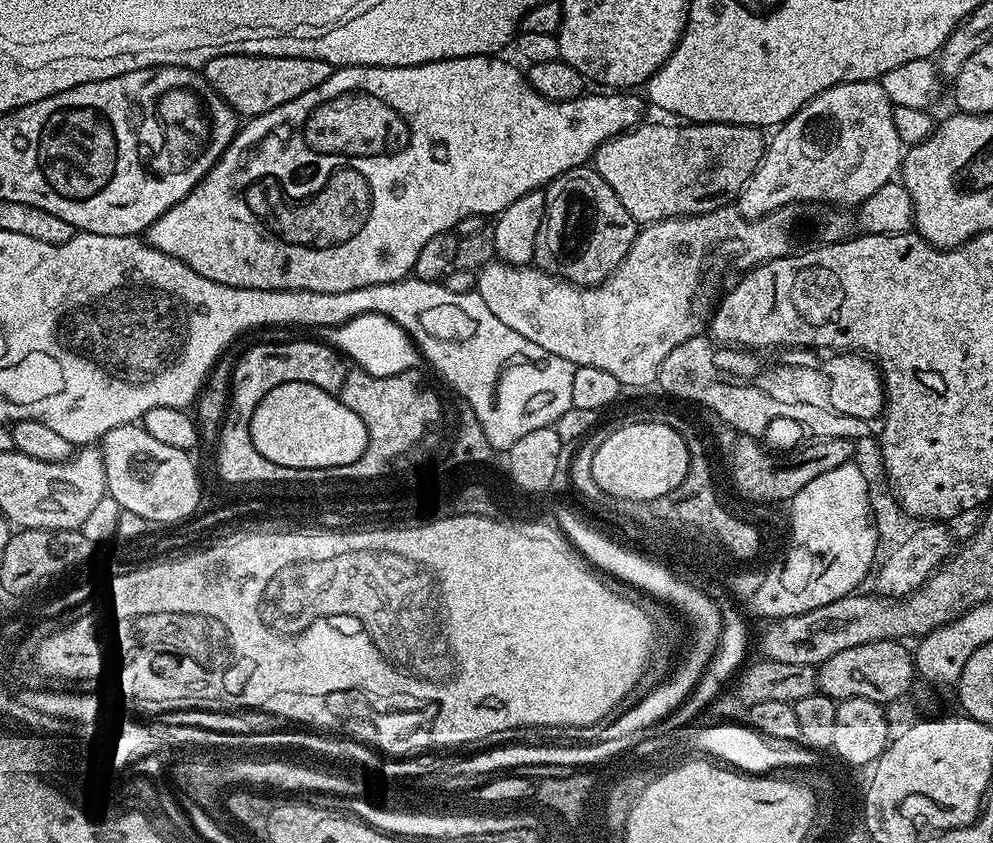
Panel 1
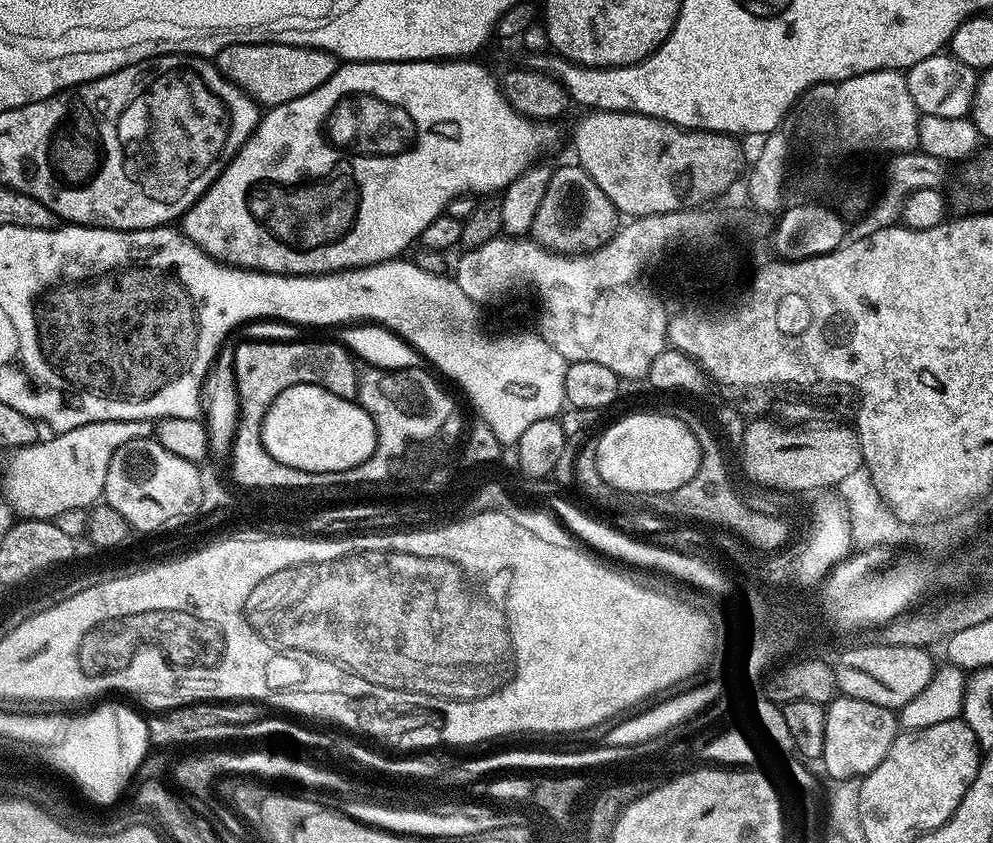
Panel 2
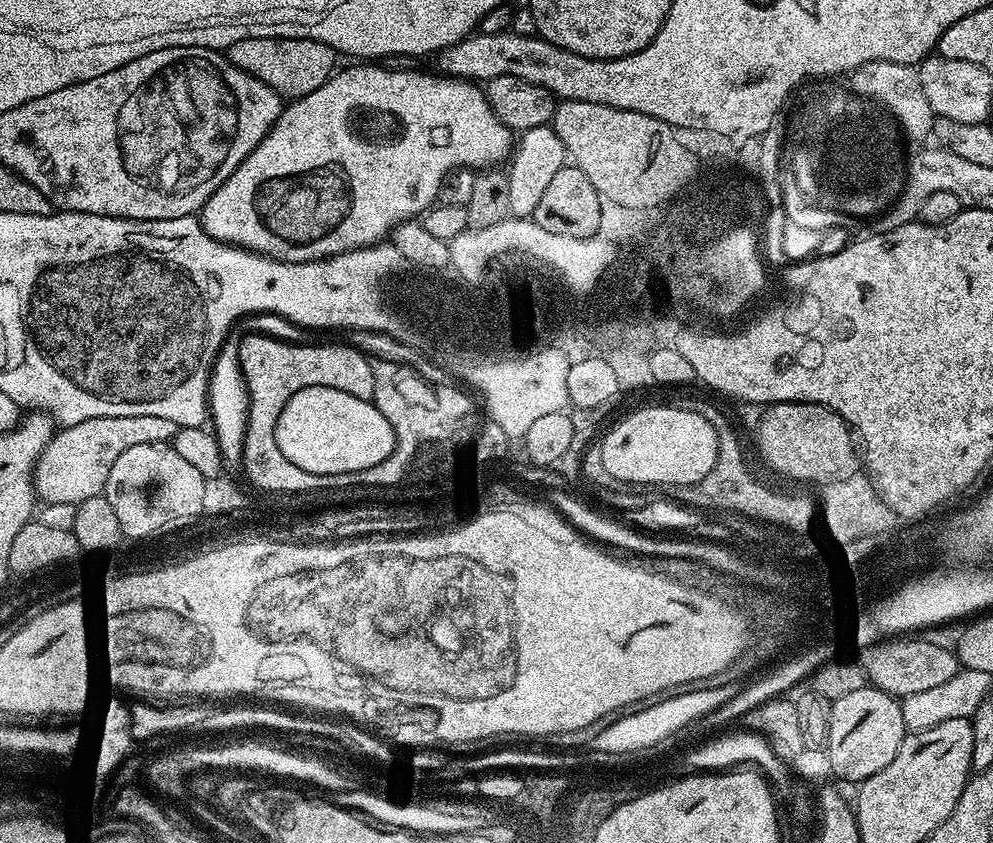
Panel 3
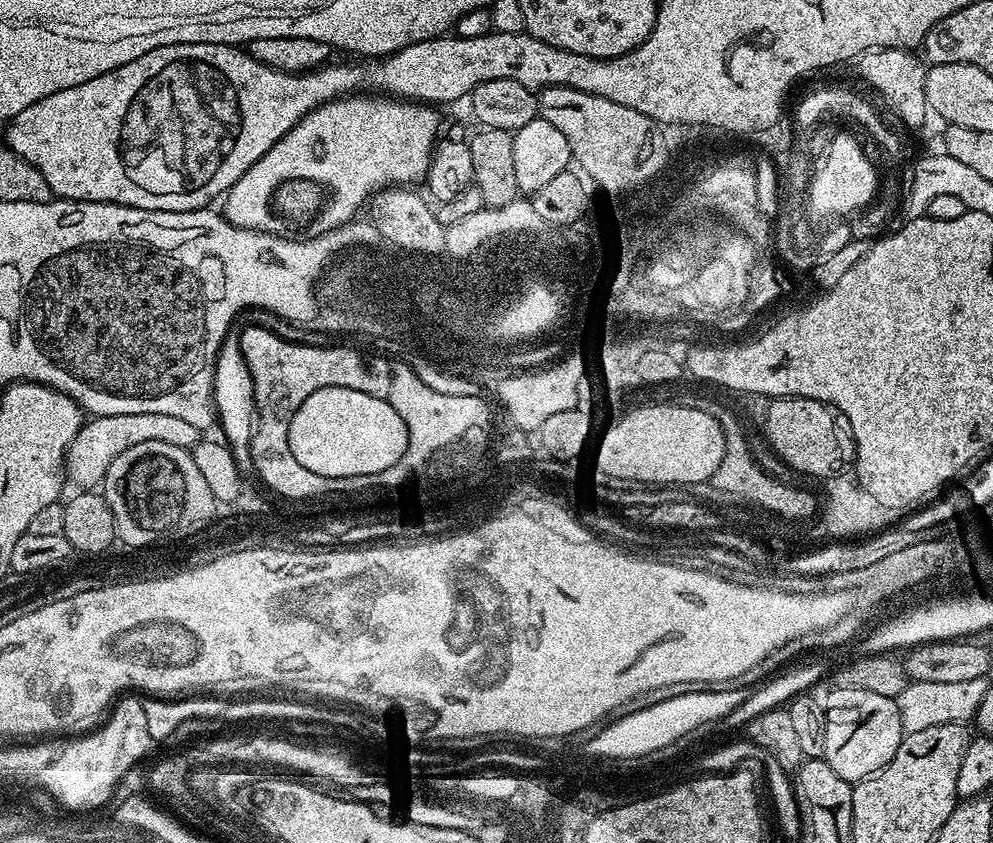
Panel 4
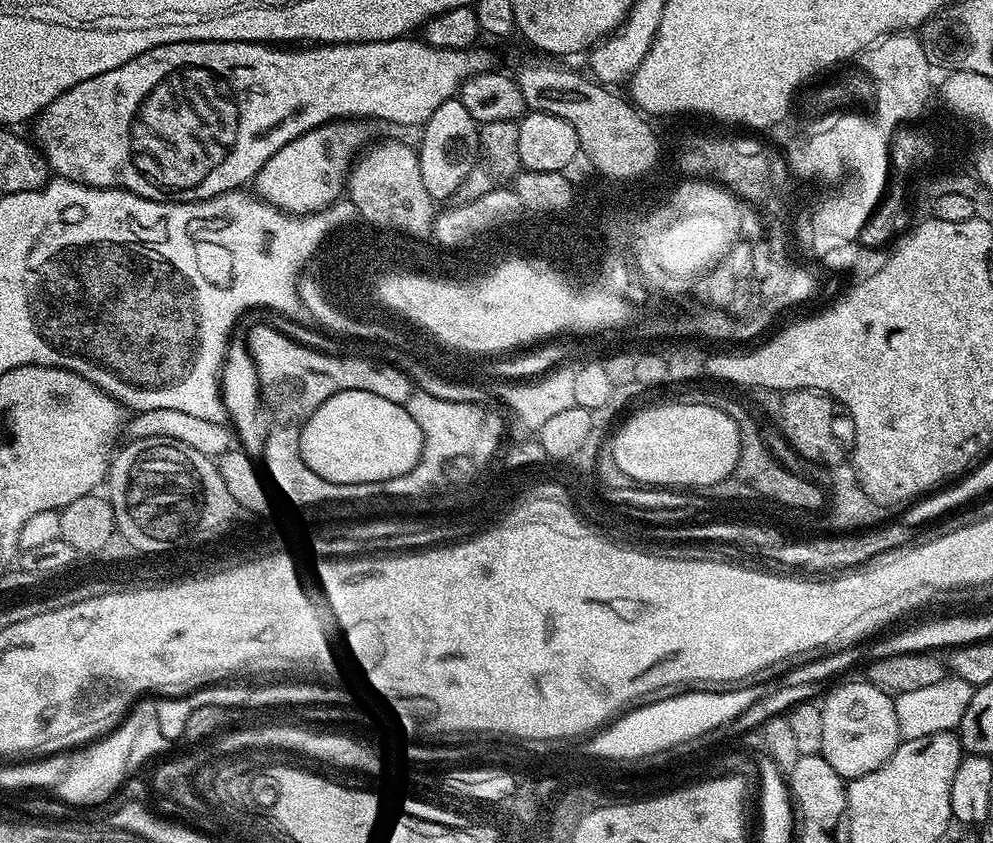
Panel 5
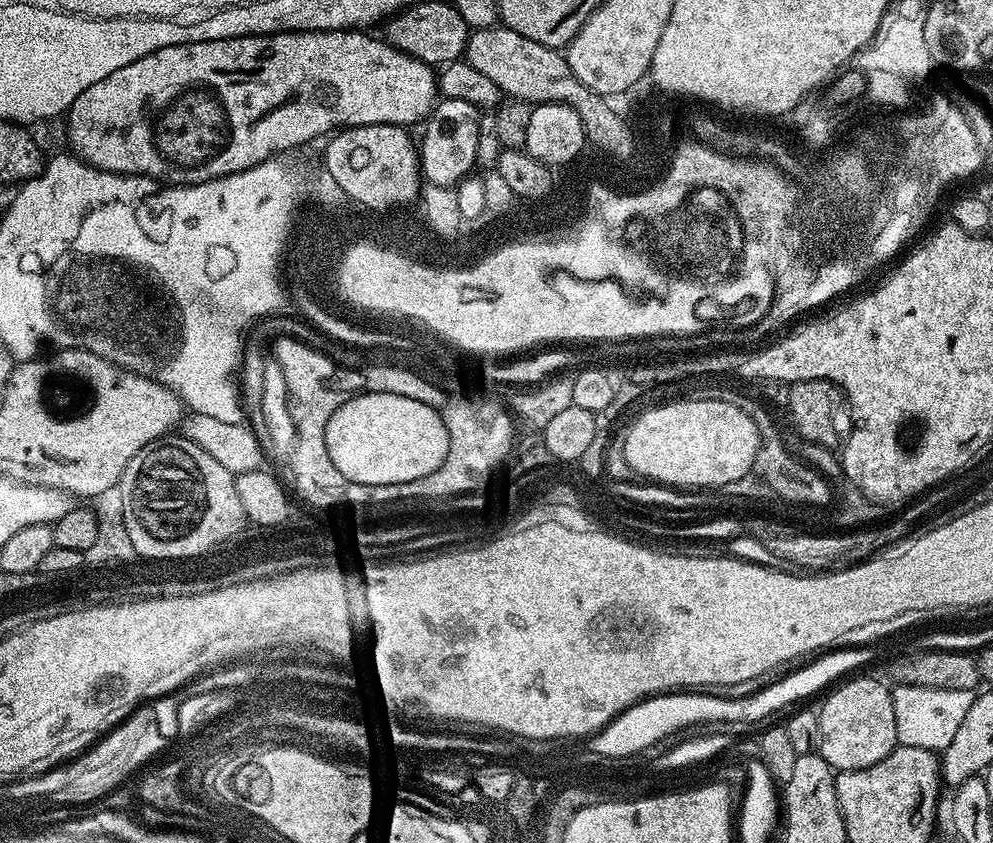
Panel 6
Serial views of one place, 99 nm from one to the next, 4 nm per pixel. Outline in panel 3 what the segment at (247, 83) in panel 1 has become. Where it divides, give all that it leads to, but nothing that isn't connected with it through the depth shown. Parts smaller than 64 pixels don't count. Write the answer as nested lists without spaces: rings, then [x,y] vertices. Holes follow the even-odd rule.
[[[246,38],[232,43],[226,55],[243,72],[250,73],[288,100],[313,93],[324,85],[336,70],[338,60],[332,47],[314,39]]]

